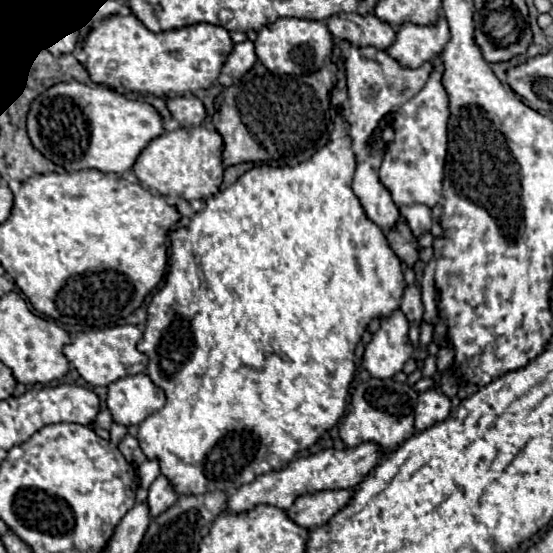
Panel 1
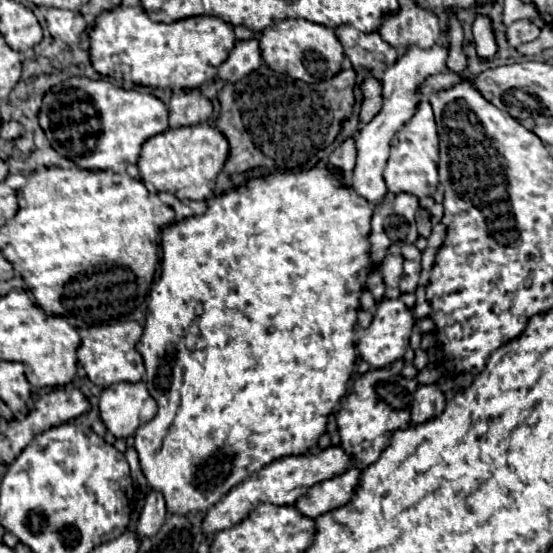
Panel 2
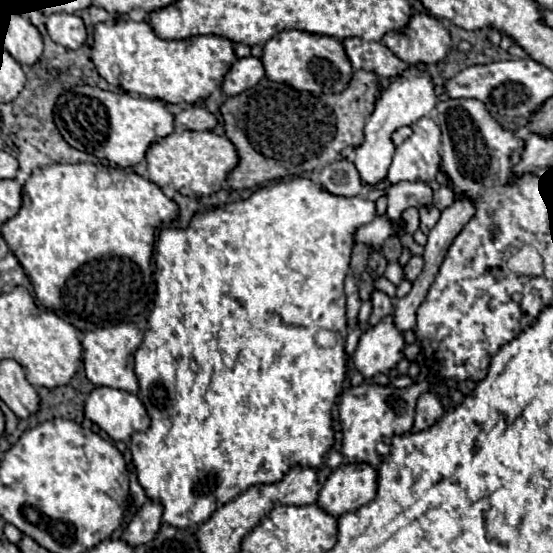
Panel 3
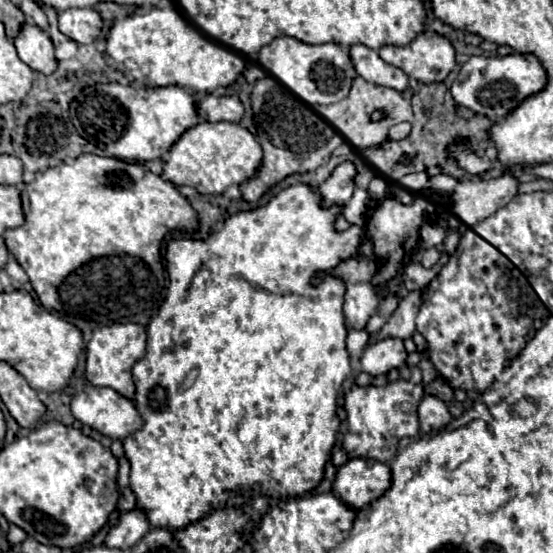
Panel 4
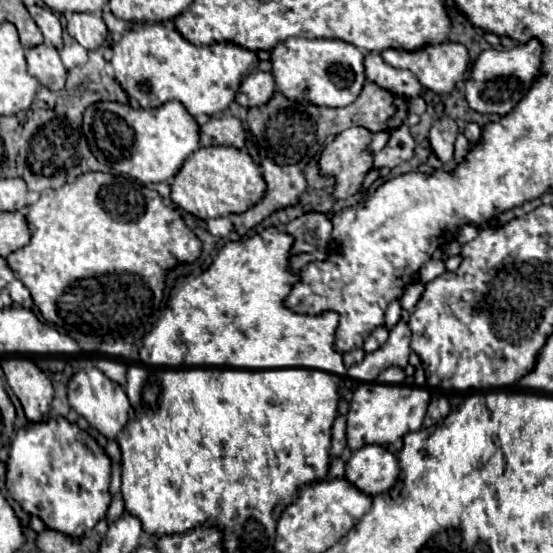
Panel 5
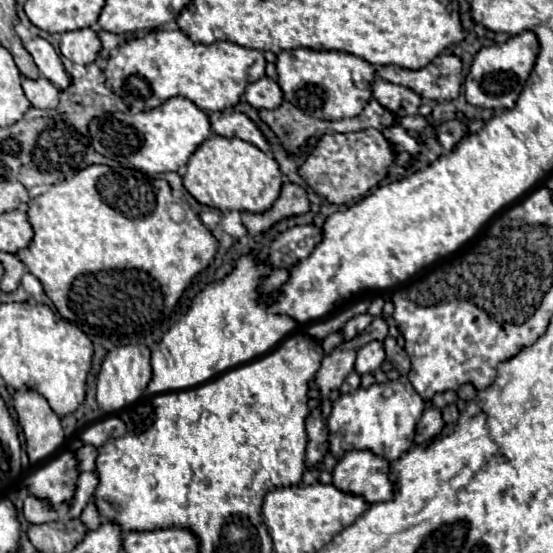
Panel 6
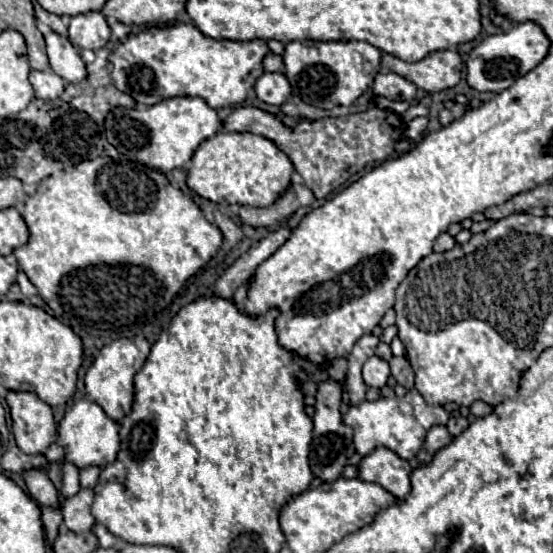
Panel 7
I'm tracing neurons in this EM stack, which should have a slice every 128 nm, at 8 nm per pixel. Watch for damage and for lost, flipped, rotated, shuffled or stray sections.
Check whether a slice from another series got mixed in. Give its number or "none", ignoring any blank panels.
none

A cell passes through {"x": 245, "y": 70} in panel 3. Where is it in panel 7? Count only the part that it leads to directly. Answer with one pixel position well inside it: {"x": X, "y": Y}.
{"x": 273, "y": 88}

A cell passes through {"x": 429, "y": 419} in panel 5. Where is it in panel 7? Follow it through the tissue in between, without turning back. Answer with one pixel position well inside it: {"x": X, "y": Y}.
{"x": 437, "y": 439}

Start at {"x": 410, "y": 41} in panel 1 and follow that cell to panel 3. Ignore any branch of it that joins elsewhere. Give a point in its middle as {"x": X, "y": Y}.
{"x": 409, "y": 98}

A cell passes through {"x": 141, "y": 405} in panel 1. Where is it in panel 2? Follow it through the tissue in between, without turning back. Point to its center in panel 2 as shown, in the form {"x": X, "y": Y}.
{"x": 123, "y": 409}

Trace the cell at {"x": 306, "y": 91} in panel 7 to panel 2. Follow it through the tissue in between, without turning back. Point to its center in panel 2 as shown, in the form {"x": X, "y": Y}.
{"x": 309, "y": 51}

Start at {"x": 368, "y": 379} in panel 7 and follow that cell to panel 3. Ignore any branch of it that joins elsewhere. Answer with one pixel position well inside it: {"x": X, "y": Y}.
{"x": 380, "y": 350}

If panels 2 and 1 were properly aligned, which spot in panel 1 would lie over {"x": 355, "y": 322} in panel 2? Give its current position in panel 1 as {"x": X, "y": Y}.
{"x": 355, "y": 337}

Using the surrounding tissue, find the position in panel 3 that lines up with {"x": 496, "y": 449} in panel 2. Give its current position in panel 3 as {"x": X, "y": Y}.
{"x": 499, "y": 452}

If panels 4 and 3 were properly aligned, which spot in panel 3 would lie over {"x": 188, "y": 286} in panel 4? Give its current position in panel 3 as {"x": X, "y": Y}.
{"x": 182, "y": 290}

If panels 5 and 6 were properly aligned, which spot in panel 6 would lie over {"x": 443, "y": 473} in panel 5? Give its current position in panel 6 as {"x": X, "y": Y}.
{"x": 437, "y": 481}

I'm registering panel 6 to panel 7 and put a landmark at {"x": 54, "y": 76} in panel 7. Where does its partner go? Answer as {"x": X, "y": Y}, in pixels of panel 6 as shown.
{"x": 50, "y": 92}

